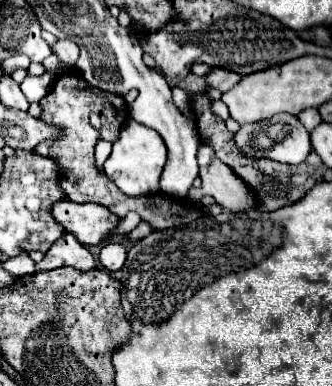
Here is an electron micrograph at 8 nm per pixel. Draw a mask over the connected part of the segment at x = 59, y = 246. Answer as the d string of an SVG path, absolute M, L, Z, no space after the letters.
M63 233L63 237L53 243L45 259L37 263L37 271L49 271L63 265L71 265L81 271L89 271L95 267L95 259L91 251L85 245L81 245L77 237L73 237L71 233Z

